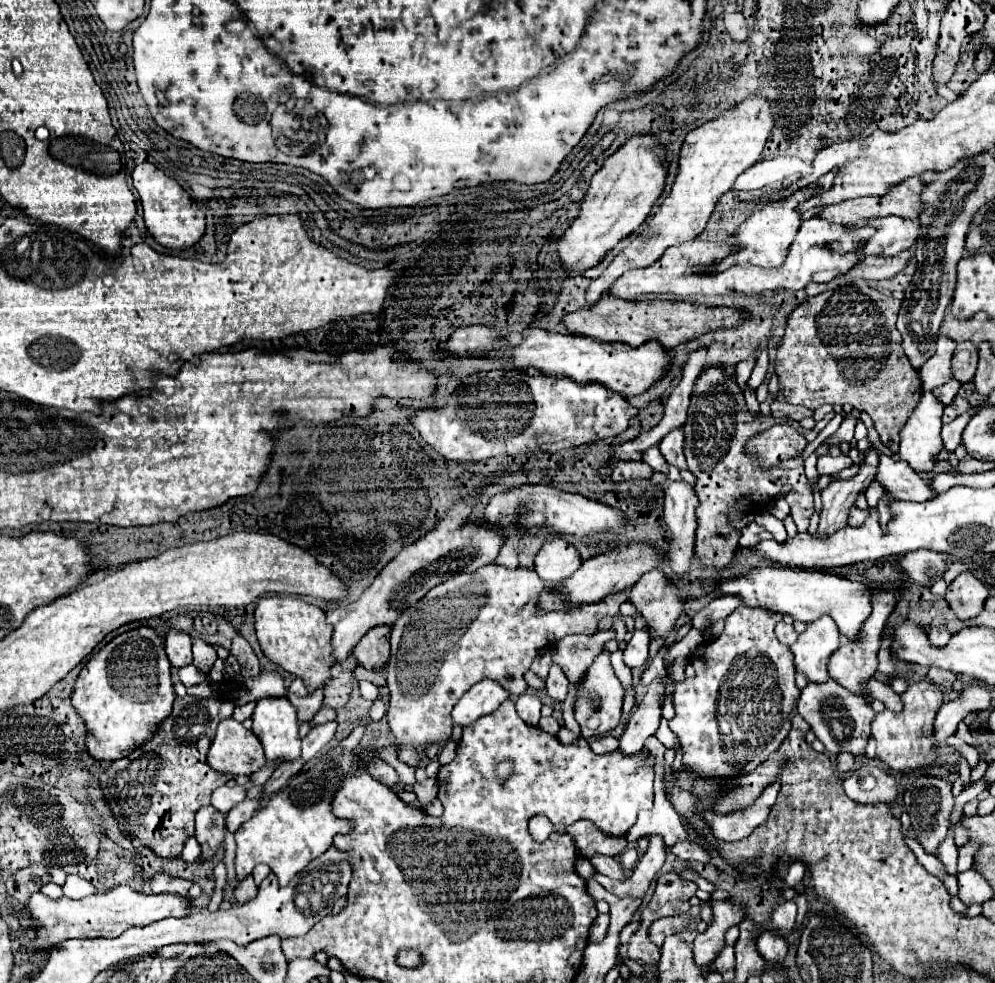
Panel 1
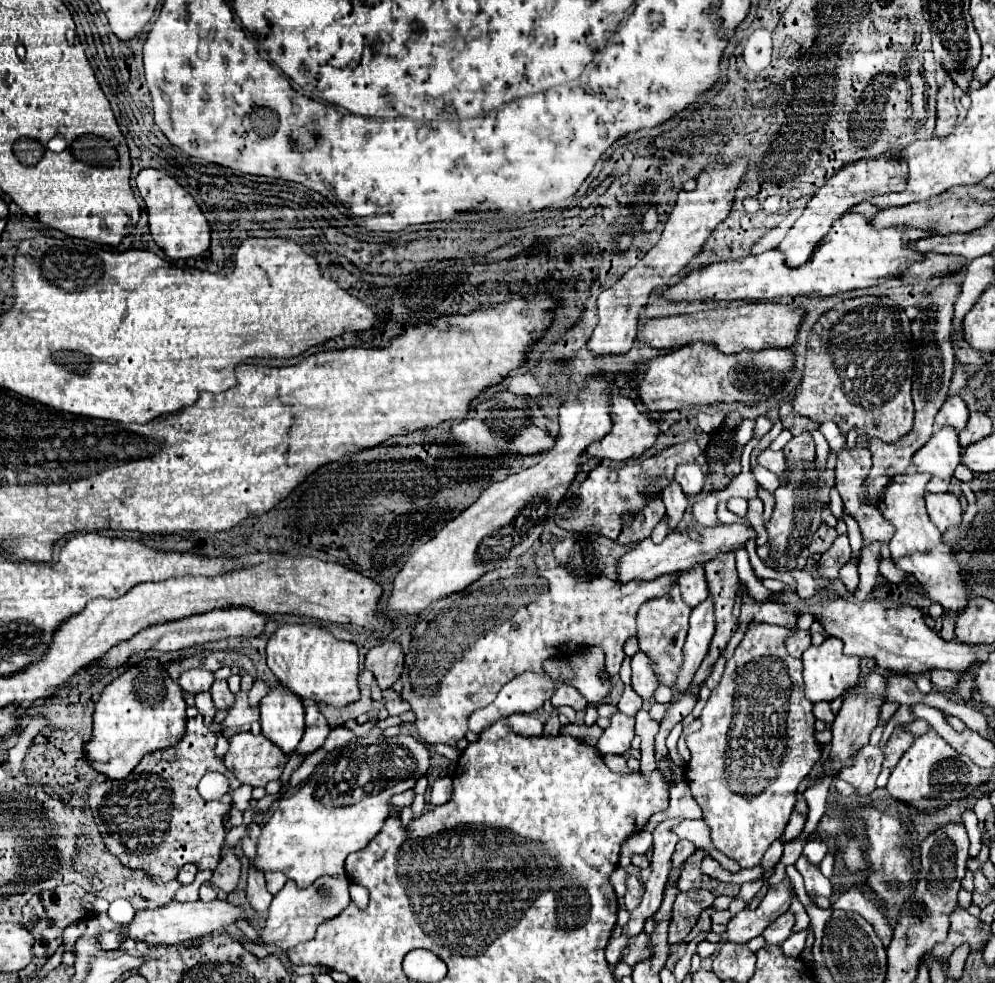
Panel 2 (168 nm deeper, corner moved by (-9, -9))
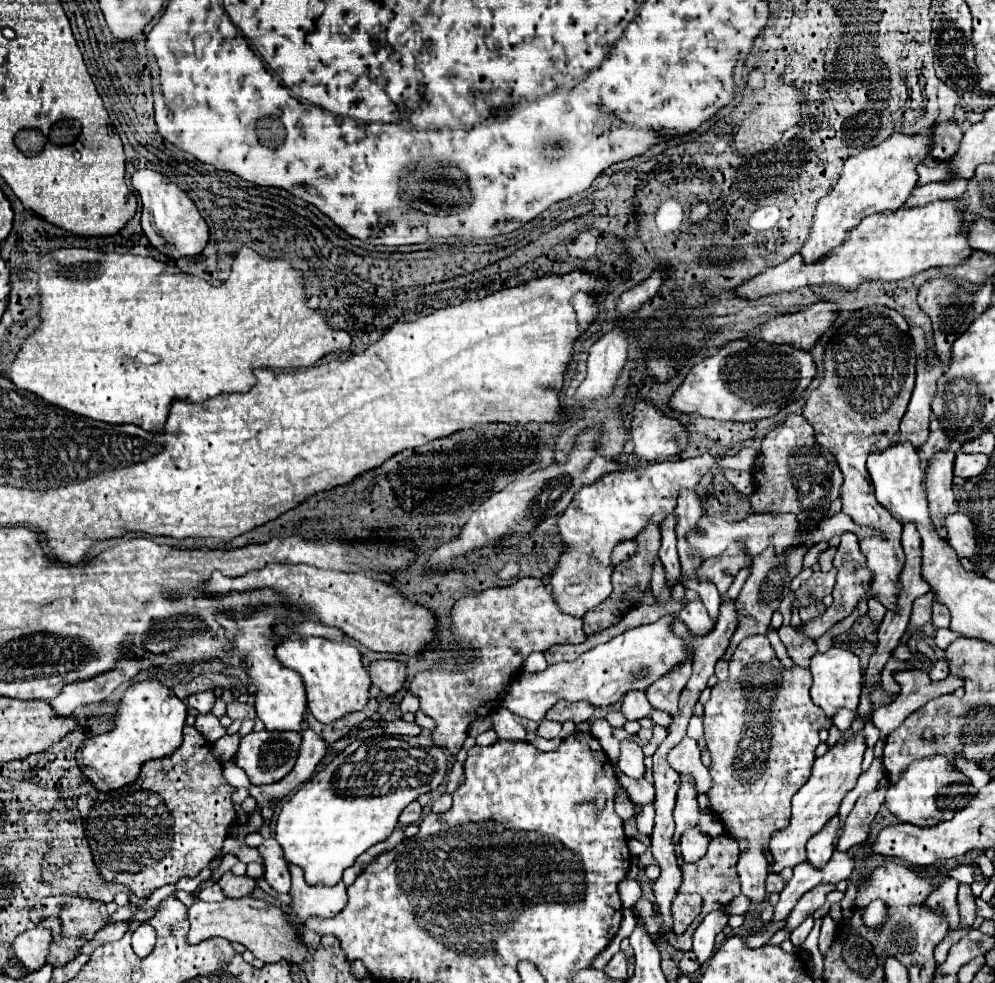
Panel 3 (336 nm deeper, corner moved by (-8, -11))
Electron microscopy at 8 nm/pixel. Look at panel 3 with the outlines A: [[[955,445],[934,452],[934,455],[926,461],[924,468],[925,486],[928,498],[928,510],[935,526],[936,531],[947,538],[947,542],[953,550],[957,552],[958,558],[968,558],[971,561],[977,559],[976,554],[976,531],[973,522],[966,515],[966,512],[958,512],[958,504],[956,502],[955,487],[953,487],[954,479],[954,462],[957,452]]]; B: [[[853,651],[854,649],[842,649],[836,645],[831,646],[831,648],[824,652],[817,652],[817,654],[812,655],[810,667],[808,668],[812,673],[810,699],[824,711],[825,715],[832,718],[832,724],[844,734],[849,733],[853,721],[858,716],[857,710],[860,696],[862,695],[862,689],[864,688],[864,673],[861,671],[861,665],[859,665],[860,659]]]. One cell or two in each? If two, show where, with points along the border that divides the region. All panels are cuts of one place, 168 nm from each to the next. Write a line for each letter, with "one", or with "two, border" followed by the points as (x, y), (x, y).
A: two, border (957, 512), (949, 512), (943, 518), (943, 529), (946, 537)
B: two, border (856, 710), (841, 707), (832, 717)

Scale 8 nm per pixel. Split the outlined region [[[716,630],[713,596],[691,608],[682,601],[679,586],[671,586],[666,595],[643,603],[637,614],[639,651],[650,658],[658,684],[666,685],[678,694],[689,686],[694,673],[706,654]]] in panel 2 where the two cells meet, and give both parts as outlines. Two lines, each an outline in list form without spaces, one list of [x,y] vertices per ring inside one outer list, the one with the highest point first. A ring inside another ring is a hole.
[[[671,586],[666,595],[643,603],[637,614],[637,638],[639,651],[650,658],[658,684],[675,686],[685,658],[684,647],[689,631],[692,608],[682,601],[679,586]]]
[[[708,594],[706,600],[692,608],[684,647],[685,658],[676,684],[672,687],[674,694],[686,690],[689,686],[698,666],[702,664],[705,655],[708,654],[715,630],[716,616],[713,596]]]

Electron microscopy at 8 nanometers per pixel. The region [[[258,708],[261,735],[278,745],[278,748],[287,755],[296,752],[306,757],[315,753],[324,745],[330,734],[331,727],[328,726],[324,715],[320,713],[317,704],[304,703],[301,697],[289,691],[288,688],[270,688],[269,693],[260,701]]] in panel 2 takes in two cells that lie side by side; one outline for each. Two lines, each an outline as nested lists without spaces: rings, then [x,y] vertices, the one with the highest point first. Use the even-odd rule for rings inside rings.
[[[270,688],[258,706],[261,735],[278,745],[283,753],[295,753],[304,735],[305,706],[301,697],[288,688]]]
[[[306,703],[305,706],[305,730],[296,753],[306,757],[315,753],[326,742],[331,727],[326,718],[320,713],[317,704]]]

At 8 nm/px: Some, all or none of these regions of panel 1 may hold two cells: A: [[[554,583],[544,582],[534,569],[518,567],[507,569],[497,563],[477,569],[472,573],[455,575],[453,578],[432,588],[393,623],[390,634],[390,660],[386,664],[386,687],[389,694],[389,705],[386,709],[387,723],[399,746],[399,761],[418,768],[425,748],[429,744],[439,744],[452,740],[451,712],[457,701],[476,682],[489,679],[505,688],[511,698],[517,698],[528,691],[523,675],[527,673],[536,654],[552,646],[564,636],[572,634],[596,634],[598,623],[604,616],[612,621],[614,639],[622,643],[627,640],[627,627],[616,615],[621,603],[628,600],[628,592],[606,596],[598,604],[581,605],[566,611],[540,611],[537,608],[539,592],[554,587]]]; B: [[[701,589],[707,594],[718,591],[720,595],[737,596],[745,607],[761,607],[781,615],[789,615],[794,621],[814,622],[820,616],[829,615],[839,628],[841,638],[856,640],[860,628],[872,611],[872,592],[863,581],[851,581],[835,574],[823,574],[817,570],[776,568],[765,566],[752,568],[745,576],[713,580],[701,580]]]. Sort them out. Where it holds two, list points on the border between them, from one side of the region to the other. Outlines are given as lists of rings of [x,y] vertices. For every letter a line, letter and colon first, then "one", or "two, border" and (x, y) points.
A: one
B: one

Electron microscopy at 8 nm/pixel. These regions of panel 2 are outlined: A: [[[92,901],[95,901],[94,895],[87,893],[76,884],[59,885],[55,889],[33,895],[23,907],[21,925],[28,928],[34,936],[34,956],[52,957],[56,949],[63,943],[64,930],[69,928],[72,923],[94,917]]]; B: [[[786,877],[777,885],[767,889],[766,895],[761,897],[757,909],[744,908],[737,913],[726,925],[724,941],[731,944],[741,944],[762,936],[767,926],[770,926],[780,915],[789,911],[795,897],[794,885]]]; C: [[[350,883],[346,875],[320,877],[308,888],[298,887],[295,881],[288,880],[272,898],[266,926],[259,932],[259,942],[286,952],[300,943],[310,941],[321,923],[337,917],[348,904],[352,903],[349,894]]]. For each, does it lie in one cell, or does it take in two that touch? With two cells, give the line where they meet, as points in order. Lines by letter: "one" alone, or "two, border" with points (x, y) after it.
A: one
B: one
C: one

